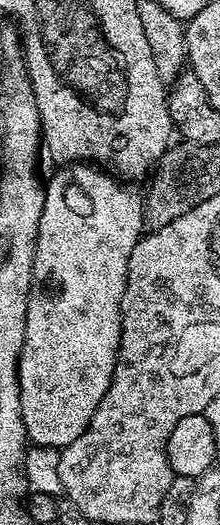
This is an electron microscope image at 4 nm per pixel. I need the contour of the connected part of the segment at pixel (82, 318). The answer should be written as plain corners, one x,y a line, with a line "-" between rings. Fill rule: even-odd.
68,164
52,179
47,179
44,186
44,203
42,204
42,220
38,220
38,244
34,252
34,276
30,288
30,304
26,308
26,340
22,344
20,357
20,395
22,396
22,420
26,424
28,441
32,446
51,446
63,448
74,444
82,432
90,424
102,396
106,396
106,388
110,388
110,380
114,376
116,357
120,347
120,309
122,296
126,292
130,252
134,252
134,244
138,244
144,229
144,199
135,194
131,185
119,178
113,178
107,170
95,164

